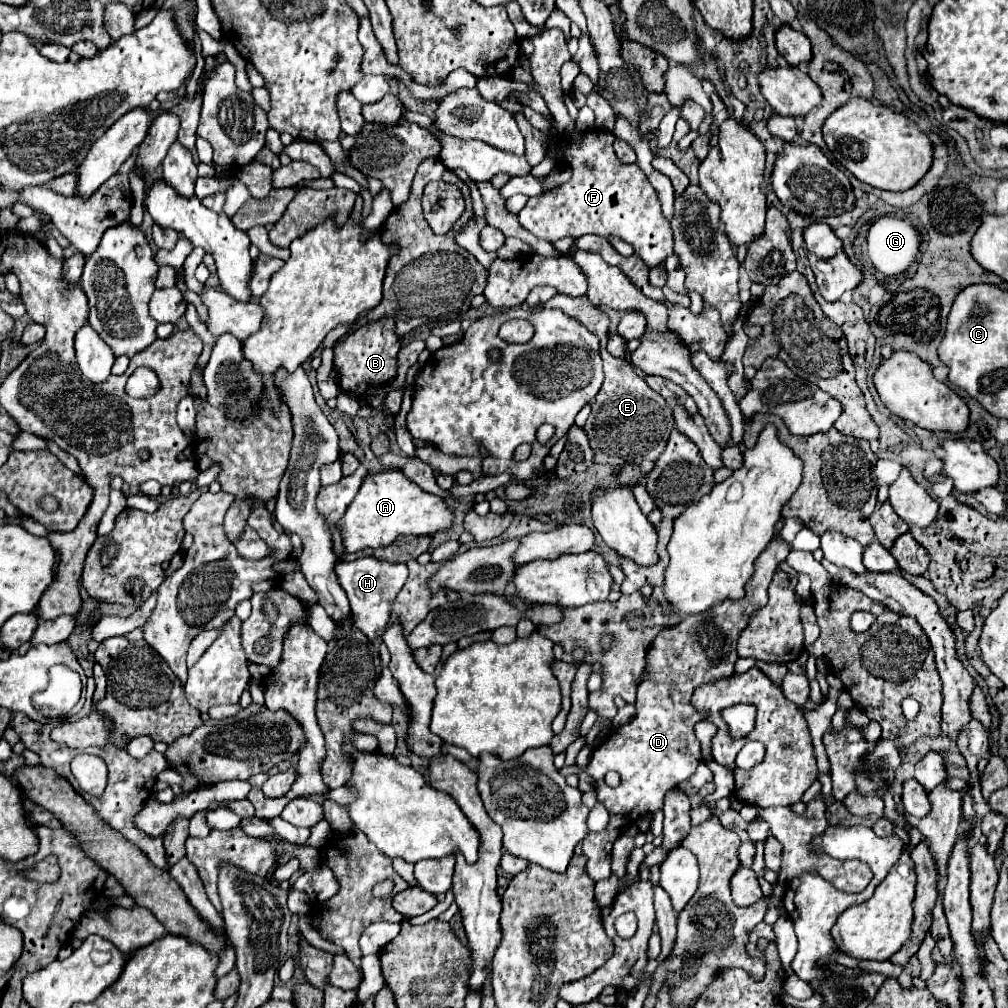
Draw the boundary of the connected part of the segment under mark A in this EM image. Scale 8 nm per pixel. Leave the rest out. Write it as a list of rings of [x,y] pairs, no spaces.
[[[387,469],[371,473],[351,505],[347,507],[339,527],[343,531],[343,545],[347,553],[355,553],[365,547],[387,547],[399,535],[437,535],[453,527],[455,513],[445,501],[433,493],[423,491],[417,483],[409,481],[399,469]]]

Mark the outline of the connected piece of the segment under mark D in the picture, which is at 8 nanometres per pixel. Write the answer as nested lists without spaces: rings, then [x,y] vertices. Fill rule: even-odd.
[[[771,541],[771,545],[755,561],[755,573],[747,583],[743,601],[721,601],[711,609],[711,617],[687,617],[679,625],[665,629],[651,643],[647,651],[645,677],[637,685],[637,715],[611,731],[611,735],[593,749],[591,761],[585,773],[595,779],[597,801],[611,813],[609,827],[601,833],[589,833],[581,843],[581,853],[587,857],[587,875],[595,881],[611,875],[611,845],[621,835],[627,823],[641,819],[647,813],[663,809],[663,797],[679,783],[687,781],[701,763],[701,745],[695,739],[693,727],[705,717],[691,707],[689,699],[695,687],[733,675],[737,657],[739,633],[747,627],[749,615],[767,605],[767,587],[777,565],[789,555],[791,547],[783,541]],[[607,771],[621,775],[621,785],[611,789],[603,777]]]

